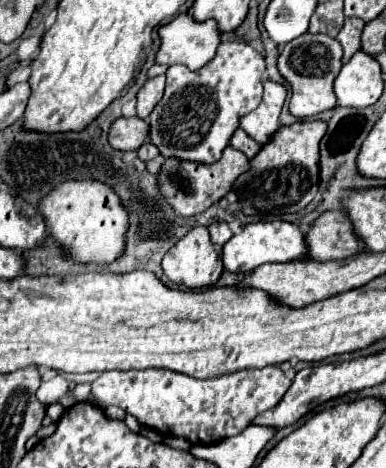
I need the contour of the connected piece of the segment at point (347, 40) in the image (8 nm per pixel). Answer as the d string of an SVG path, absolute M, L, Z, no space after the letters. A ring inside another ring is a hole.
M352 17L352 19L346 19L344 21L344 27L336 35L338 43L344 49L344 57L342 57L344 63L348 63L350 57L360 49L360 33L362 33L362 27L364 27L364 21Z

